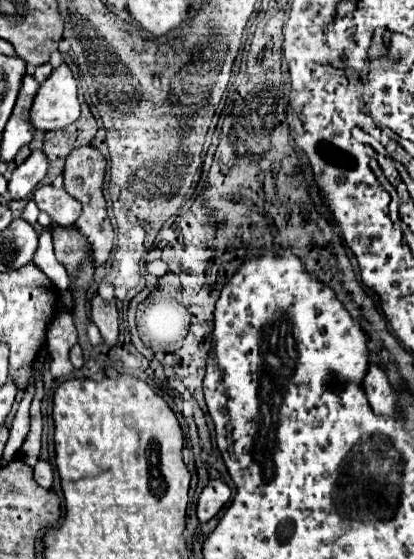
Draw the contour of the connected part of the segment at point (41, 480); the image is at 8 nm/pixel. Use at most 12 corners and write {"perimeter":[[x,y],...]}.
{"perimeter":[[40,459],[34,467],[38,485],[52,487],[54,469],[50,461]]}

